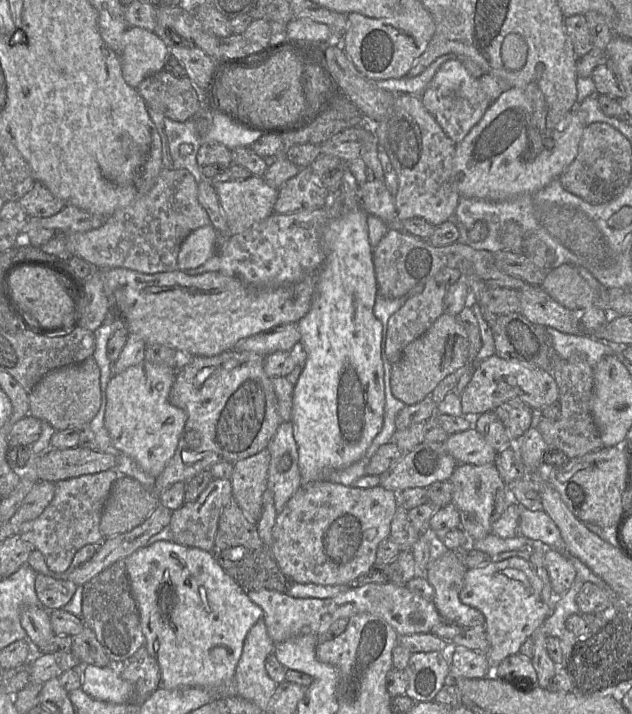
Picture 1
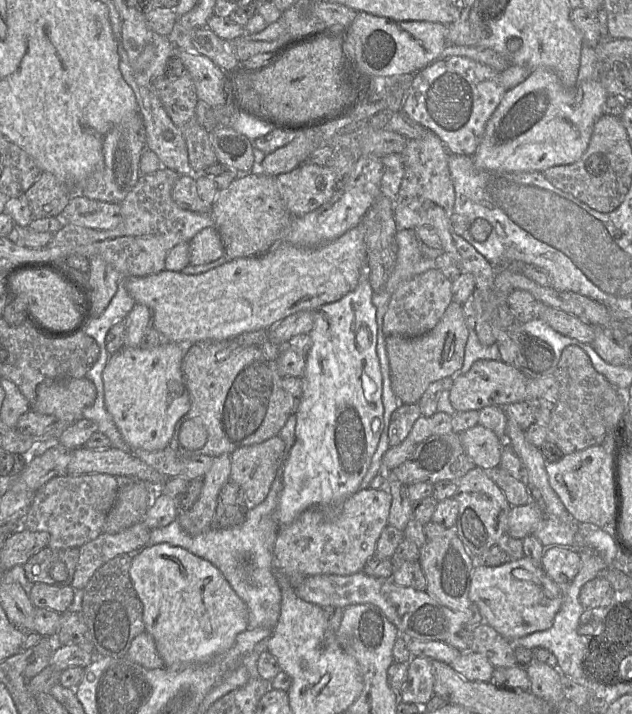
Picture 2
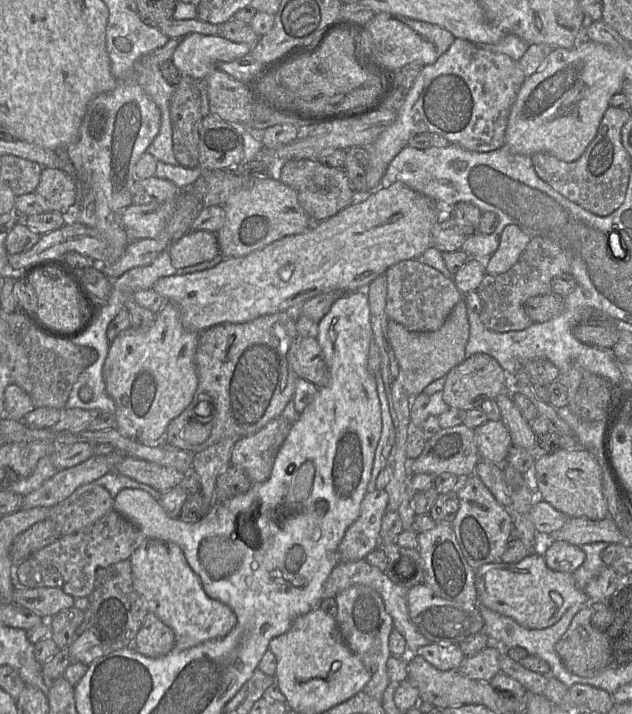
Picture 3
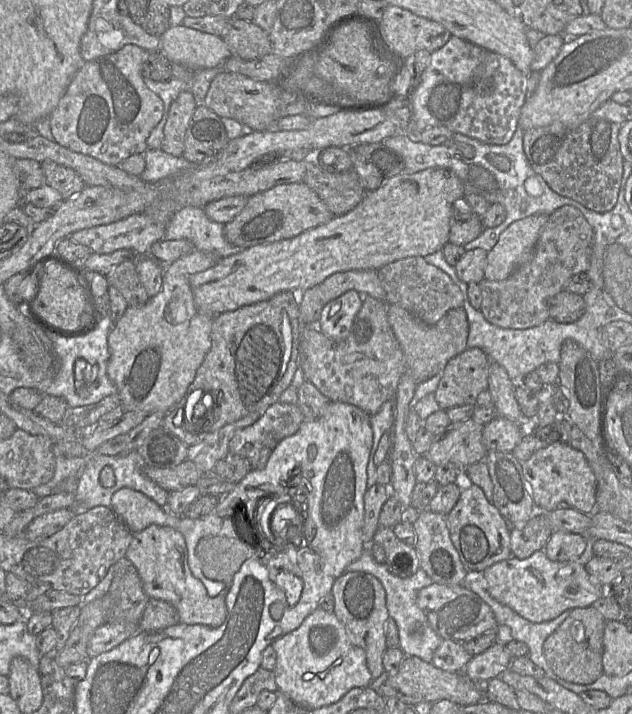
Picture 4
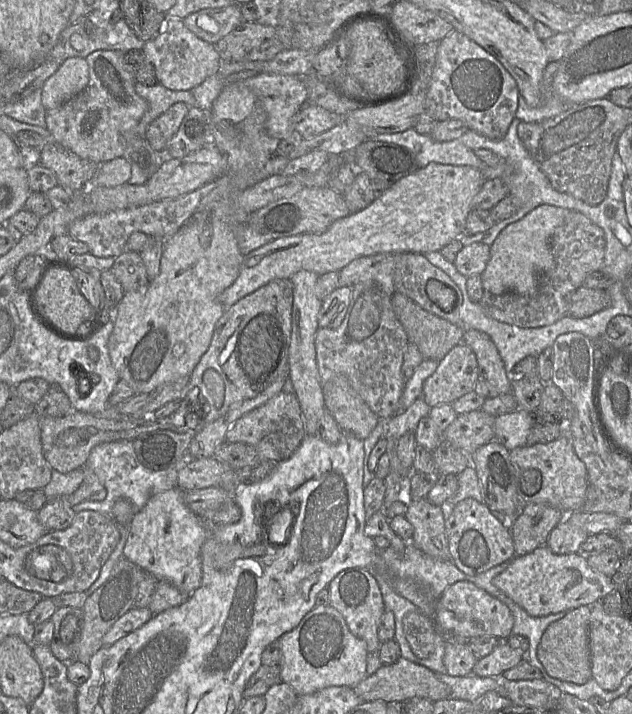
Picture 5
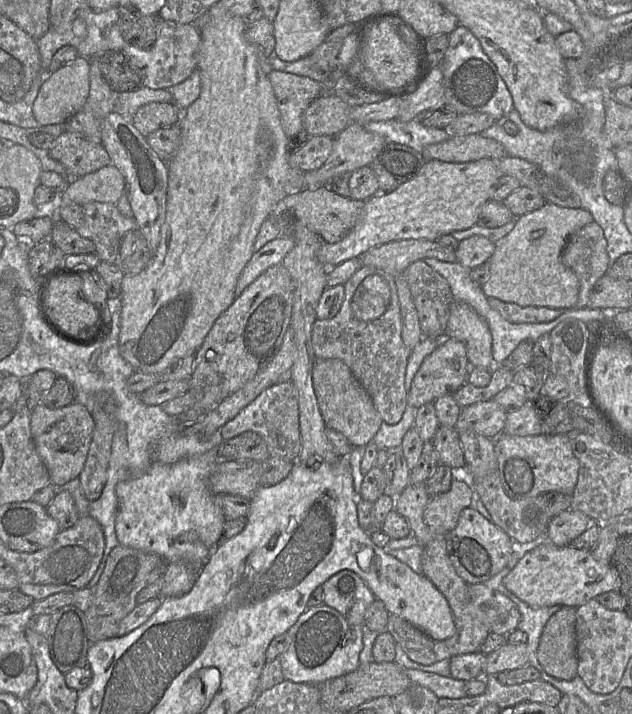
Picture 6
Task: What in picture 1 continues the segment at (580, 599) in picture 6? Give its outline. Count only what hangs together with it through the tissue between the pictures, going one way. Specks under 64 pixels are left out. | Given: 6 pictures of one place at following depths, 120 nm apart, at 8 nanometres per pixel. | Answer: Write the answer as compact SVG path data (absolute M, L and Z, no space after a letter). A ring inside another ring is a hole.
M518 557L468 569L459 598L463 604L479 610L485 617L485 631L489 642L489 648L485 654L490 664L491 674L502 660L519 653L523 643L536 633L550 615L550 607L541 599L541 582L538 576L529 561Z

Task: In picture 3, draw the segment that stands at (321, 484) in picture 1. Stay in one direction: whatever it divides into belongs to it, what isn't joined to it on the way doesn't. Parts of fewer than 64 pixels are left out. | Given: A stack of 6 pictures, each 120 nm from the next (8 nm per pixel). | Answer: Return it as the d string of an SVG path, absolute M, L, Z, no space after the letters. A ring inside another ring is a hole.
M385 489L365 494L358 518L346 530L338 546L340 563L365 559L379 547L382 518L387 511L388 502L389 496Z

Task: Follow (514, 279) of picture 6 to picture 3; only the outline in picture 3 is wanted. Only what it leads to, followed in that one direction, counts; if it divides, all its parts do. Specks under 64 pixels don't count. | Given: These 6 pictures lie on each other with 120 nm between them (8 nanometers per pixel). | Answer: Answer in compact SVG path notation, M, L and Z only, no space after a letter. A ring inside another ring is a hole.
M507 225L501 233L497 250L485 260L485 271L498 275L508 271L519 259L531 237L516 225Z

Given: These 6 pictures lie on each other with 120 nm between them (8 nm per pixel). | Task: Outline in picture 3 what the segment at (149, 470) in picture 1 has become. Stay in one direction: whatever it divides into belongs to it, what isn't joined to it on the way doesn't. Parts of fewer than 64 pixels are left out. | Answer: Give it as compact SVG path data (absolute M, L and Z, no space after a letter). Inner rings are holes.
M165 302L156 314L154 325L148 330L129 327L110 343L103 365L106 391L115 402L117 429L125 436L148 446L165 442L169 423L179 416L192 402L198 386L195 355L199 334L186 330L176 305Z

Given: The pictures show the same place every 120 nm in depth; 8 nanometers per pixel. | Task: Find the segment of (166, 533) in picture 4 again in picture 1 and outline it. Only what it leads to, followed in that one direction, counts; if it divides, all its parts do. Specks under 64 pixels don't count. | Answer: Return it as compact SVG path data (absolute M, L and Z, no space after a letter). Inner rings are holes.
M173 541L145 545L124 560L132 593L137 602L145 646L160 667L161 686L166 689L202 687L217 690L232 684L244 640L264 612L228 575L213 553Z

